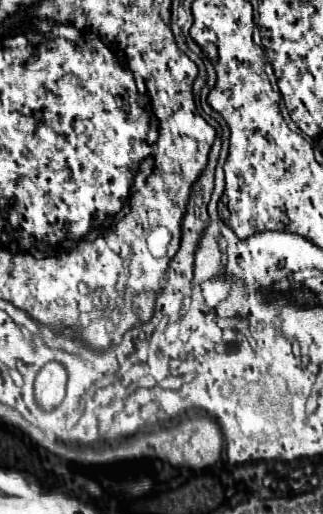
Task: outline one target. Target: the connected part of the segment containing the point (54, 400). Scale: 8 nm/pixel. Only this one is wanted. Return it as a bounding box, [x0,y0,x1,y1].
[35,363,67,411]

